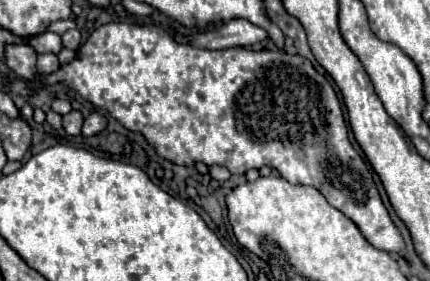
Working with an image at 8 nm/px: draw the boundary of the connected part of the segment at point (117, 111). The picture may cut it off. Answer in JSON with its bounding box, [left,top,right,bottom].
[34,22,408,258]

